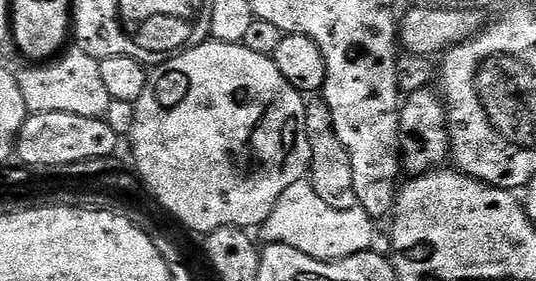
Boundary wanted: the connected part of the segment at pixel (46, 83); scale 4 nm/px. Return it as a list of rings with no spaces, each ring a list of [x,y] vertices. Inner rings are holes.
[[[73,45],[55,60],[34,67],[37,68],[18,72],[16,76],[30,114],[77,113],[77,117],[104,118],[112,99],[102,84],[99,60],[89,57],[79,46]]]

